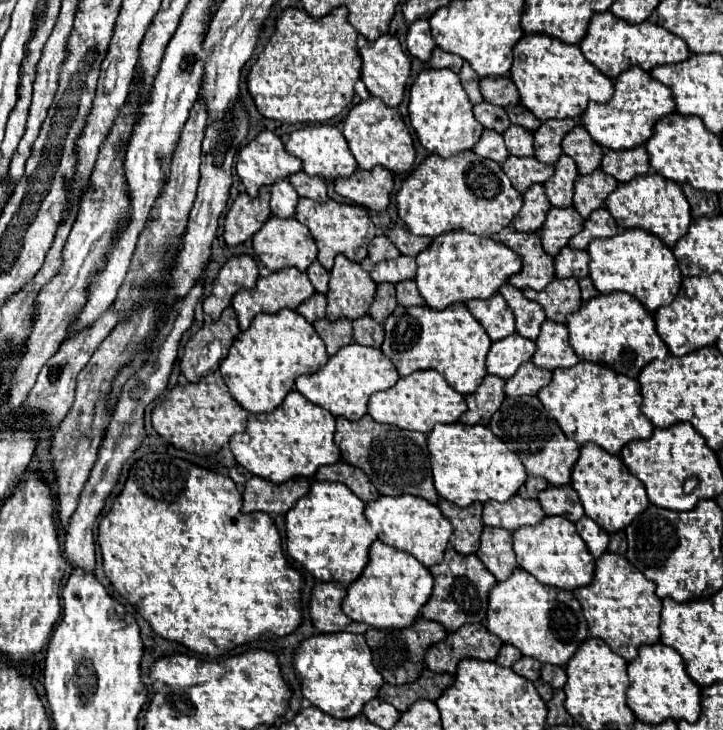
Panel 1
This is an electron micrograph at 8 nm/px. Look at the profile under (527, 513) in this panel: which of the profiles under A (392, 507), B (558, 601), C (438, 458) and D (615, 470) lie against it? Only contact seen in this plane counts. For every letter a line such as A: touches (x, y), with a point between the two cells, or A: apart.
A: apart
B: apart
C: touches (500, 501)
D: apart

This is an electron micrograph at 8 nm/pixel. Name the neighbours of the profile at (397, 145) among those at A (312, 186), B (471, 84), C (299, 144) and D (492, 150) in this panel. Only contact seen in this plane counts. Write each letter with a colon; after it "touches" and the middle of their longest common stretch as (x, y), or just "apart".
A: apart
B: apart
C: touches (349, 148)
D: apart

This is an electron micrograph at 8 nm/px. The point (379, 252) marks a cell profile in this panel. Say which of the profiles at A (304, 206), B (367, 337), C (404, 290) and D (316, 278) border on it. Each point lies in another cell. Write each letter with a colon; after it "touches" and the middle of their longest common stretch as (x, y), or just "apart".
A: touches (368, 244)
B: apart
C: apart
D: apart

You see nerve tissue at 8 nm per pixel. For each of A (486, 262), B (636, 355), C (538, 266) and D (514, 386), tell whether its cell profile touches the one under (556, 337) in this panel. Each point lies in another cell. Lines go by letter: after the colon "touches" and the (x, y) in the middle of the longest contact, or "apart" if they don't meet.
A: apart
B: touches (571, 344)
C: apart
D: touches (541, 367)

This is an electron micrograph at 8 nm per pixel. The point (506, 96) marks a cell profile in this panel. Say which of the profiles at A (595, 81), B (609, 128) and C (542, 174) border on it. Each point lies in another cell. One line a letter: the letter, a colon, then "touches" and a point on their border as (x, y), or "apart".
A: touches (516, 87)
B: apart
C: apart

